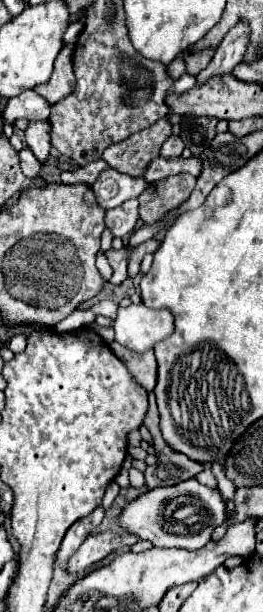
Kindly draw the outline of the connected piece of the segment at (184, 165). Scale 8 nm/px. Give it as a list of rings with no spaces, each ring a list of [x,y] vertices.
[[[154,158],[146,172],[142,174],[142,178],[152,184],[152,182],[158,182],[158,180],[164,180],[172,174],[180,174],[180,172],[190,172],[192,176],[198,176],[200,172],[200,160],[198,158]]]

